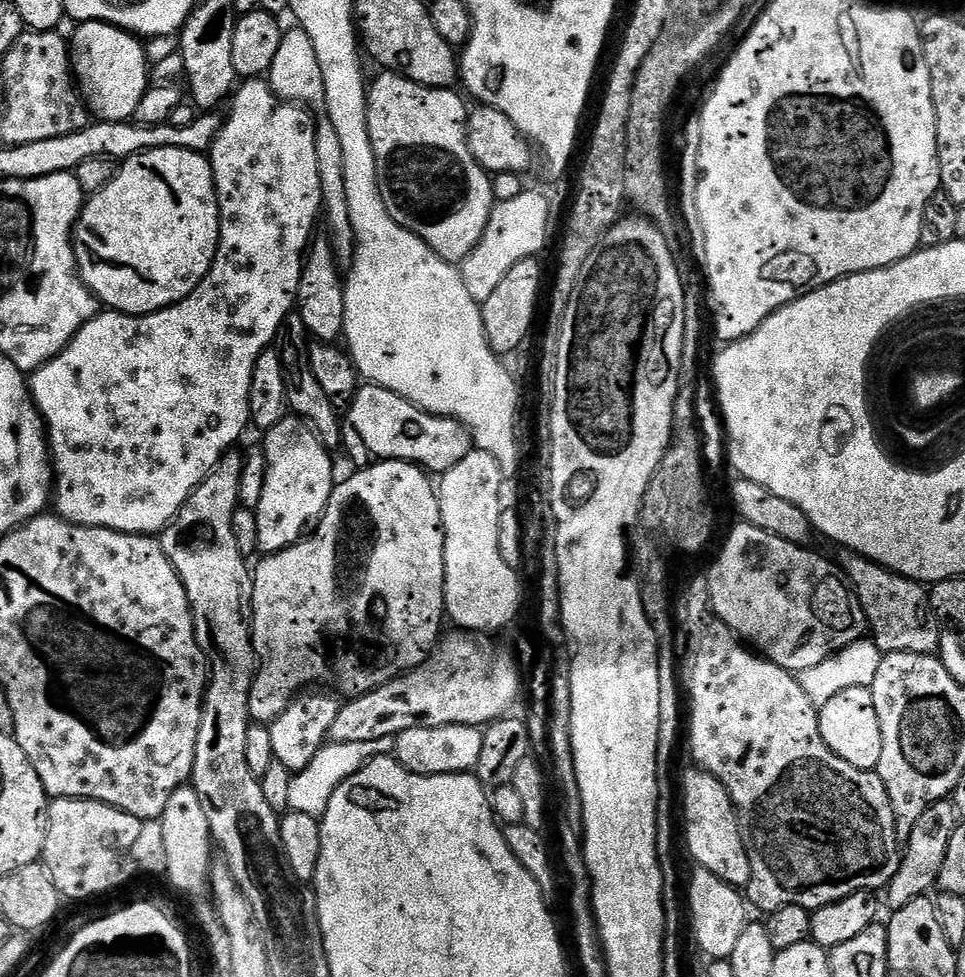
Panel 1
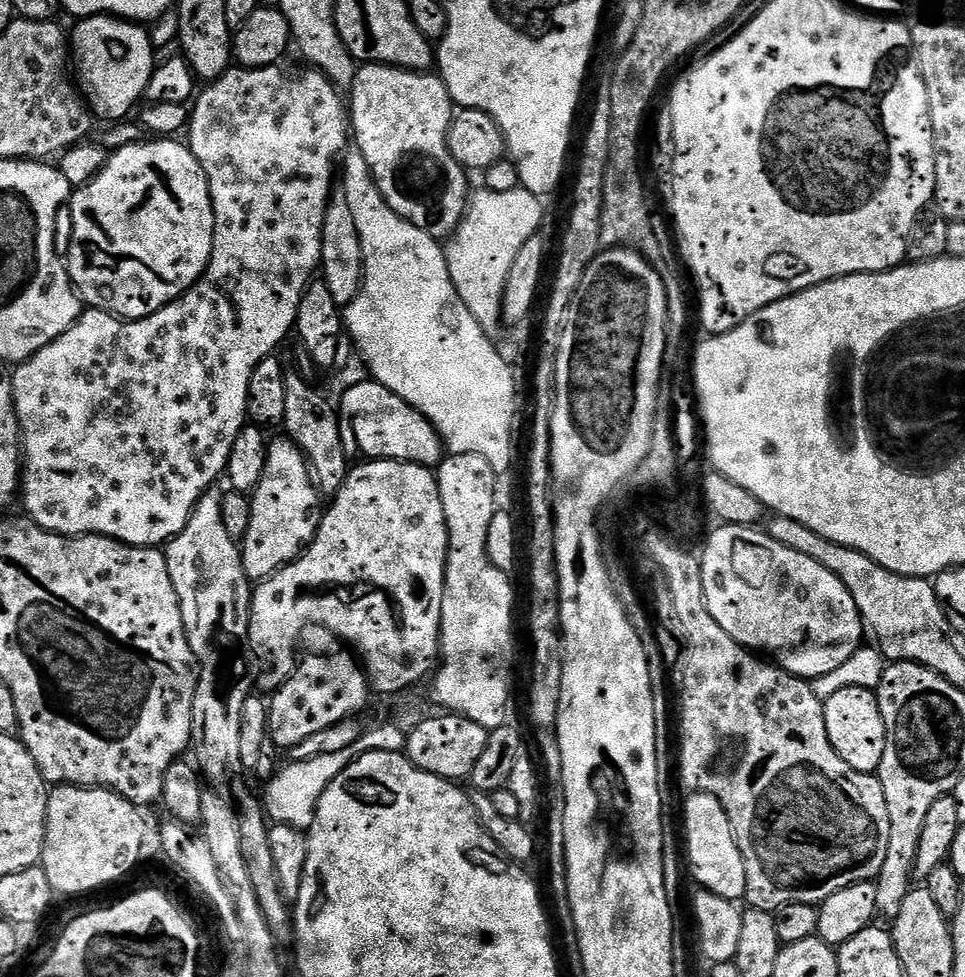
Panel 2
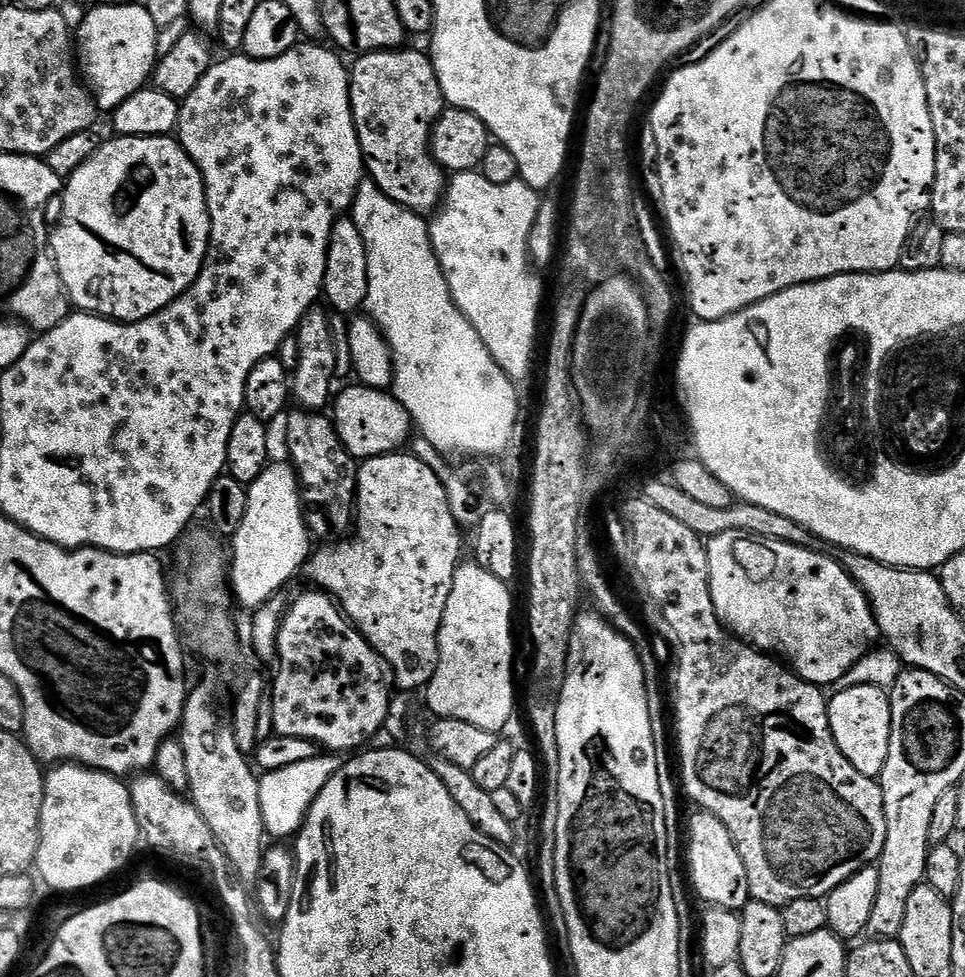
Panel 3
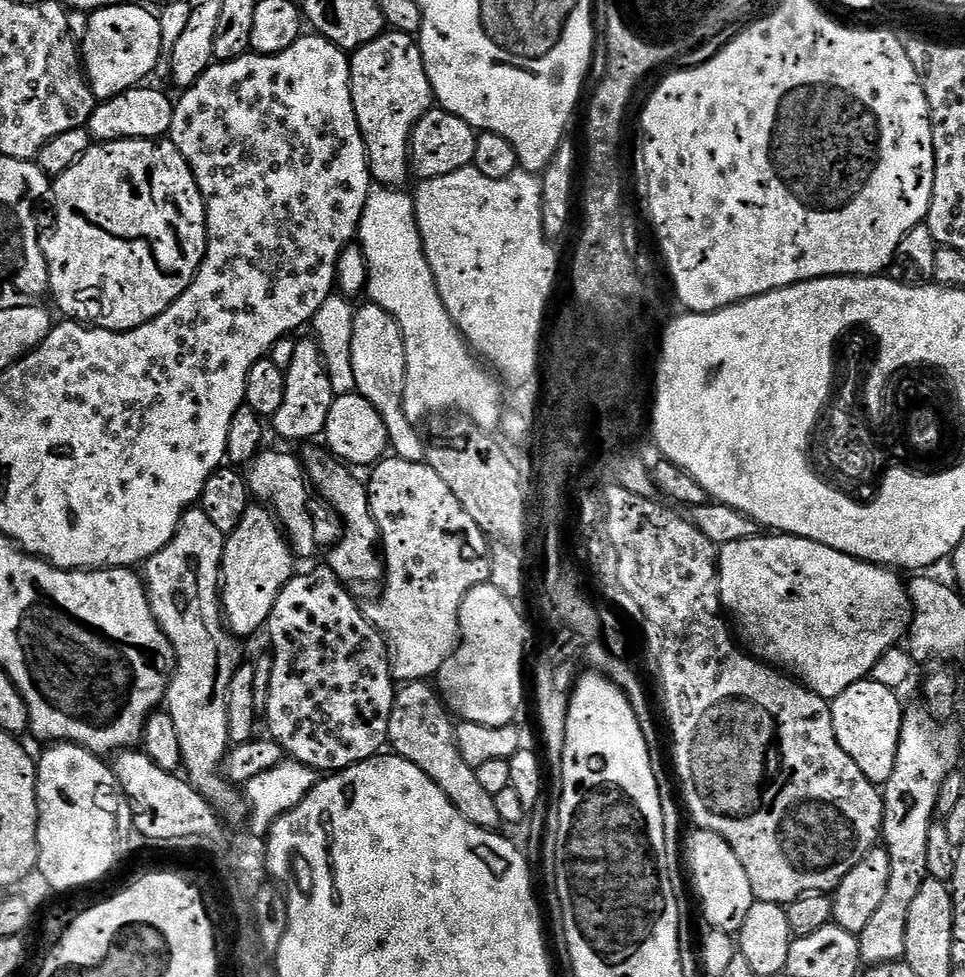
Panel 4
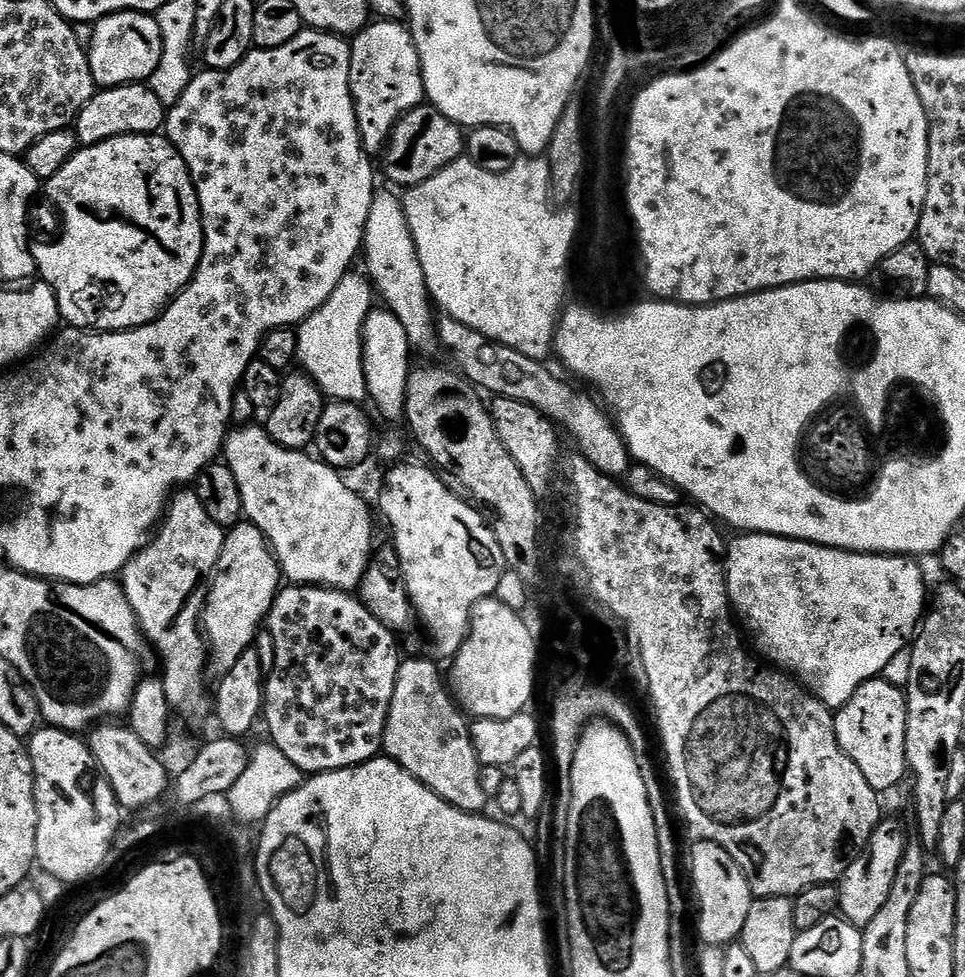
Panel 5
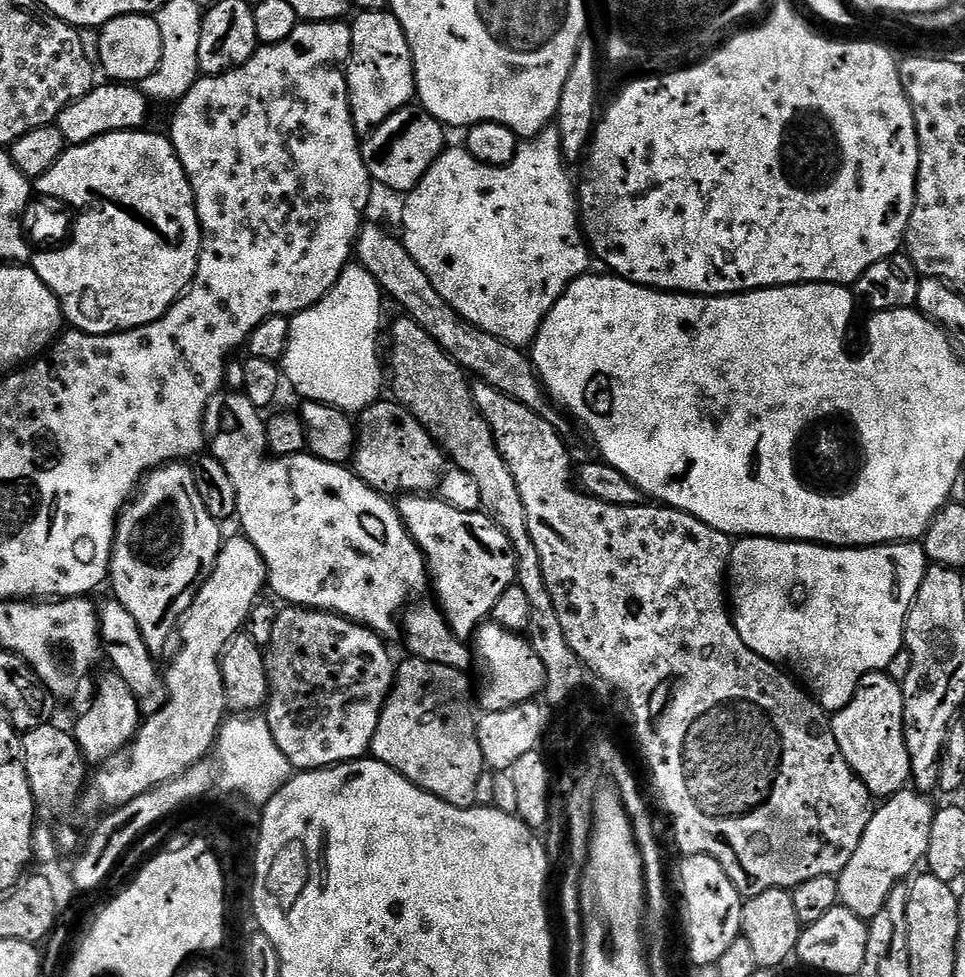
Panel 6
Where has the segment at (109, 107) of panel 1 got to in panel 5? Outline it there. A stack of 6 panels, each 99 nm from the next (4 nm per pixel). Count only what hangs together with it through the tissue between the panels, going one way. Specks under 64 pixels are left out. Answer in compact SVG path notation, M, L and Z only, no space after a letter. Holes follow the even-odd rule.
M115 12L93 24L93 41L87 50L90 70L101 89L147 82L162 58L162 30L158 30L155 15Z

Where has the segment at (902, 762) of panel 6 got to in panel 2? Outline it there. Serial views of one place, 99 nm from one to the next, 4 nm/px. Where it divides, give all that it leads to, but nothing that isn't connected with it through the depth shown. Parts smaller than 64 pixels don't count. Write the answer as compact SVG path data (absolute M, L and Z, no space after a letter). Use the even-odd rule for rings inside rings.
M847 688L838 690L829 700L824 701L824 717L826 718L826 734L834 746L836 753L854 770L859 772L879 773L882 754L886 754L886 722L882 722L882 710L878 706L875 691L870 688Z

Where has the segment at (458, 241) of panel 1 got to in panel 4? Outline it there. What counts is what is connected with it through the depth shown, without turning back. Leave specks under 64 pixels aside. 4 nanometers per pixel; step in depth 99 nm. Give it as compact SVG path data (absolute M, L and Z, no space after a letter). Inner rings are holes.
M385 30L378 38L366 42L351 53L352 65L352 101L354 114L358 118L360 133L368 155L368 169L372 172L373 181L377 185L389 188L400 188L410 180L408 167L408 140L416 123L433 107L434 97L430 78L424 69L424 59L420 53L420 45L413 37Z

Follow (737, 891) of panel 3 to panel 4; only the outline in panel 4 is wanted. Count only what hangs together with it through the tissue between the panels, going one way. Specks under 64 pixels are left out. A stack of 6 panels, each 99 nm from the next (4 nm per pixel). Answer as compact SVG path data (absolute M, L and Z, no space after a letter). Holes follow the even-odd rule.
M692 830L686 836L686 868L690 873L690 884L694 889L695 899L704 907L704 920L709 929L729 934L739 933L754 897L750 890L750 878L738 862L738 854L718 834L703 830Z

